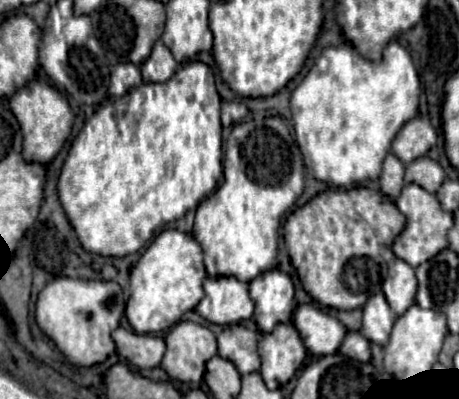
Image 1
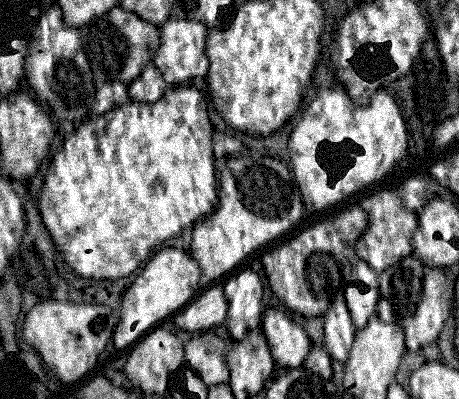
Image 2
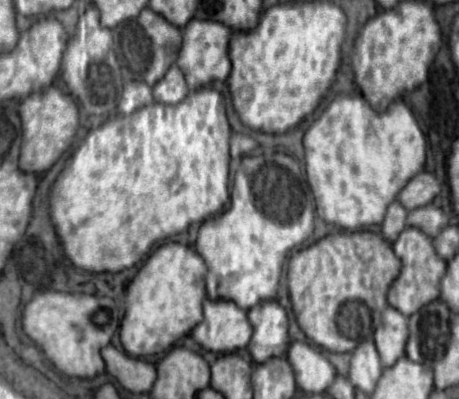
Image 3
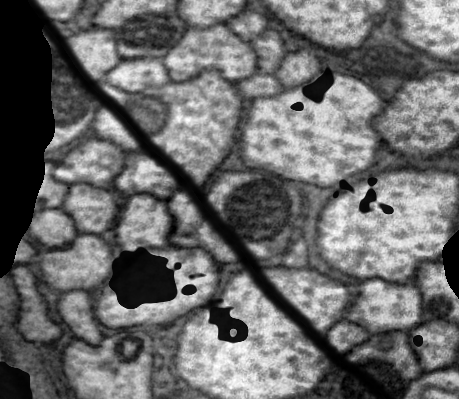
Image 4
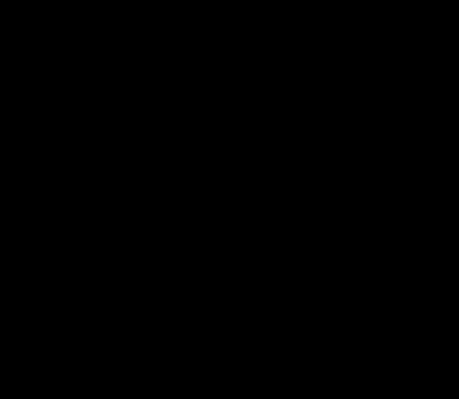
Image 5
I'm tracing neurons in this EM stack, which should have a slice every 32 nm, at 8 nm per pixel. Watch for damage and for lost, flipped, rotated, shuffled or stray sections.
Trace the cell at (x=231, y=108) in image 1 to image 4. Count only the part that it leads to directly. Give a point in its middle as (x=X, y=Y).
(x=295, y=255)

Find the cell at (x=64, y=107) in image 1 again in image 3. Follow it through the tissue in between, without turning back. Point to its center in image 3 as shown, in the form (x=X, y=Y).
(x=51, y=122)

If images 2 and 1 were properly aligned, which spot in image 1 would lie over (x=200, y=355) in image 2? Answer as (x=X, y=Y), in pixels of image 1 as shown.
(x=232, y=346)

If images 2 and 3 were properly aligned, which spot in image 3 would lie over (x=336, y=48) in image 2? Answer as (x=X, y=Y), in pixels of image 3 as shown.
(x=356, y=55)

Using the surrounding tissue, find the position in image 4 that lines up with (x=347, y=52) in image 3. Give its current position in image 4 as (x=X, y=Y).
(x=418, y=162)

